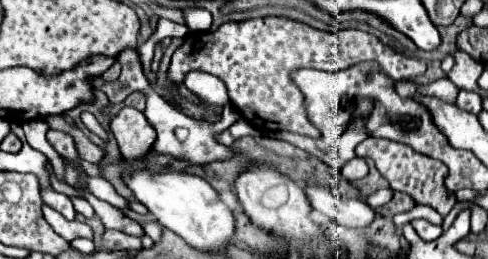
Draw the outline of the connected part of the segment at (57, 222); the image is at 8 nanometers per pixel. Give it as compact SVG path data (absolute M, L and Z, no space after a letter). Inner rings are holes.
M43 204L43 216L45 216L45 220L49 222L49 226L51 226L63 240L67 240L67 242L71 242L71 240L75 240L75 238L89 238L89 240L93 240L93 230L91 230L91 226L85 224L85 222L77 222L77 220L69 222L69 220L65 220L57 210L53 210L53 208L47 206L47 204Z

